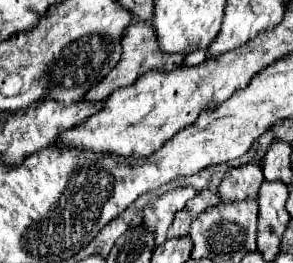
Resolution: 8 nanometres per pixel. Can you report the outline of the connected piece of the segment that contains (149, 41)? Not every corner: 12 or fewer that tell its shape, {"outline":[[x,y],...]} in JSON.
{"outline":[[150,22],[130,24],[122,56],[86,102],[102,102],[150,70],[172,72],[182,54],[158,50]]}

